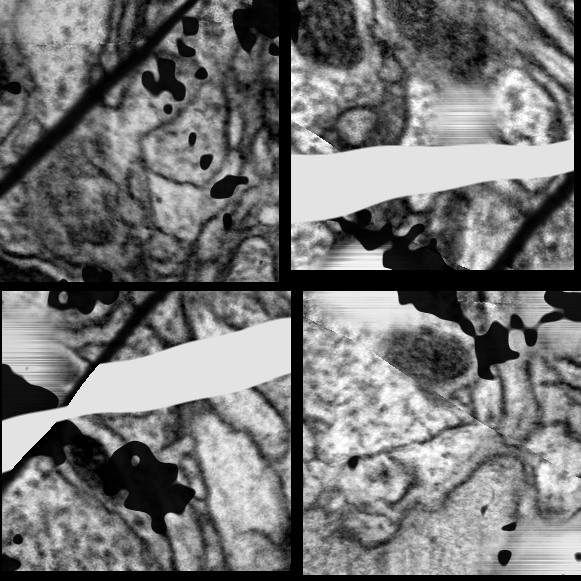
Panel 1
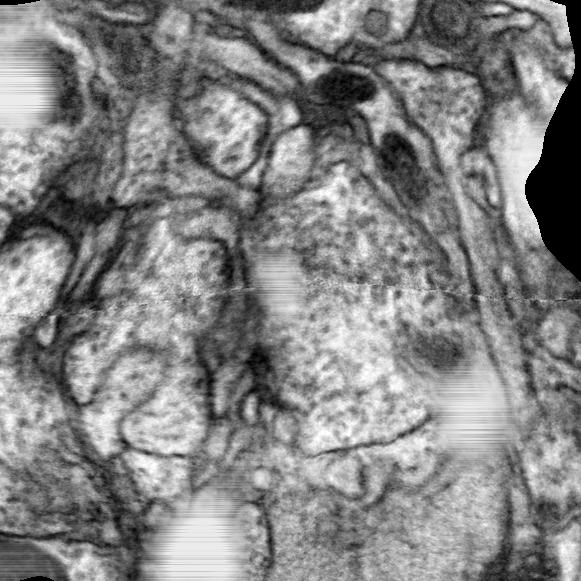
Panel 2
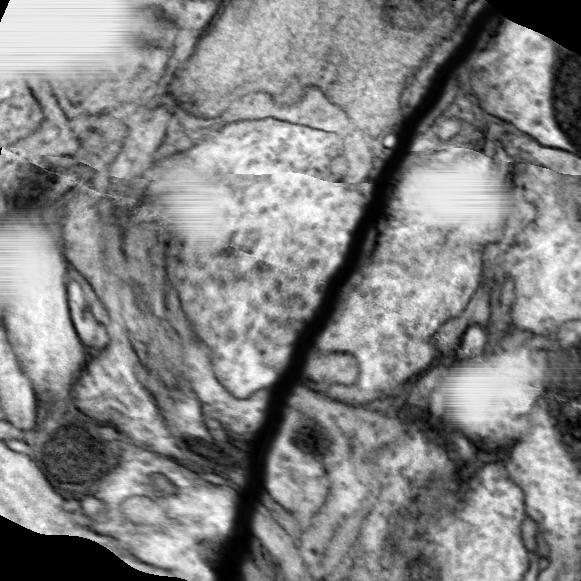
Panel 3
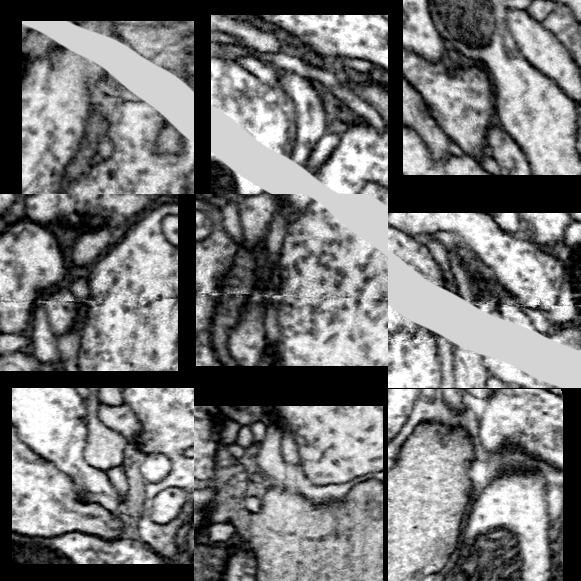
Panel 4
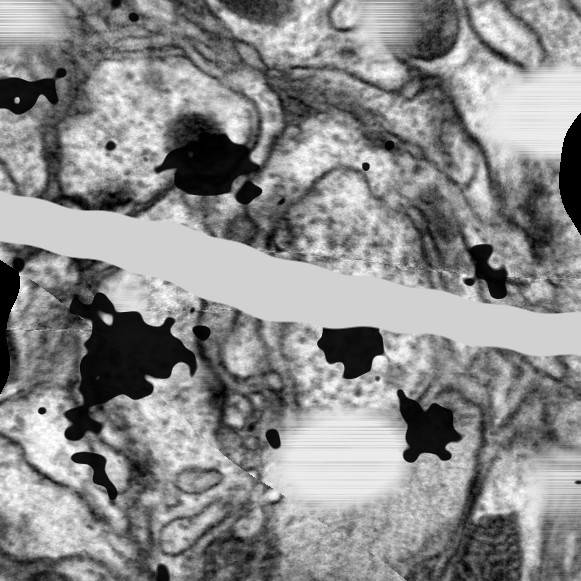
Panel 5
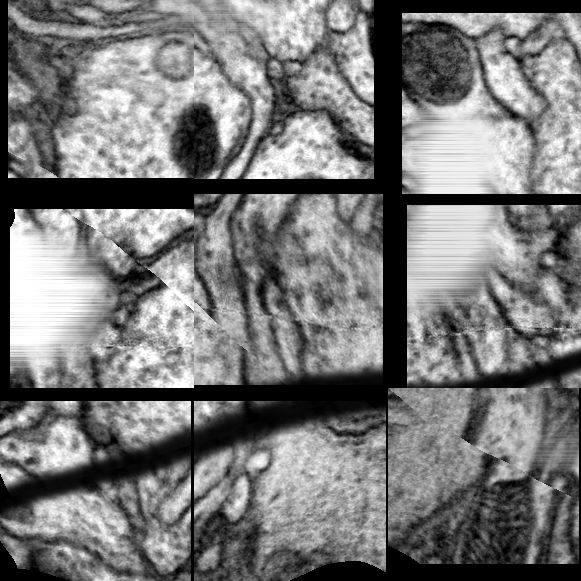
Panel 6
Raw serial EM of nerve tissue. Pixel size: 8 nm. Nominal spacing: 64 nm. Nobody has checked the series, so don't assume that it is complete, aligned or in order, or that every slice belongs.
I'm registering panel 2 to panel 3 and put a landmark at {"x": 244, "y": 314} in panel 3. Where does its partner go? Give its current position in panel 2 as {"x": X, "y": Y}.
{"x": 357, "y": 242}

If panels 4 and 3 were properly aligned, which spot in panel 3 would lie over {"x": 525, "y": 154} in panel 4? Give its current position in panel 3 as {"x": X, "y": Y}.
{"x": 69, "y": 317}

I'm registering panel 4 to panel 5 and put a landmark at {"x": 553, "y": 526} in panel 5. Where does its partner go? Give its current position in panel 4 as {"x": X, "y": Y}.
{"x": 556, "y": 527}

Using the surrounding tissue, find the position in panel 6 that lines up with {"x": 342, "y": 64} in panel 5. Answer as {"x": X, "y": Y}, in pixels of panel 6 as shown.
{"x": 334, "y": 68}

